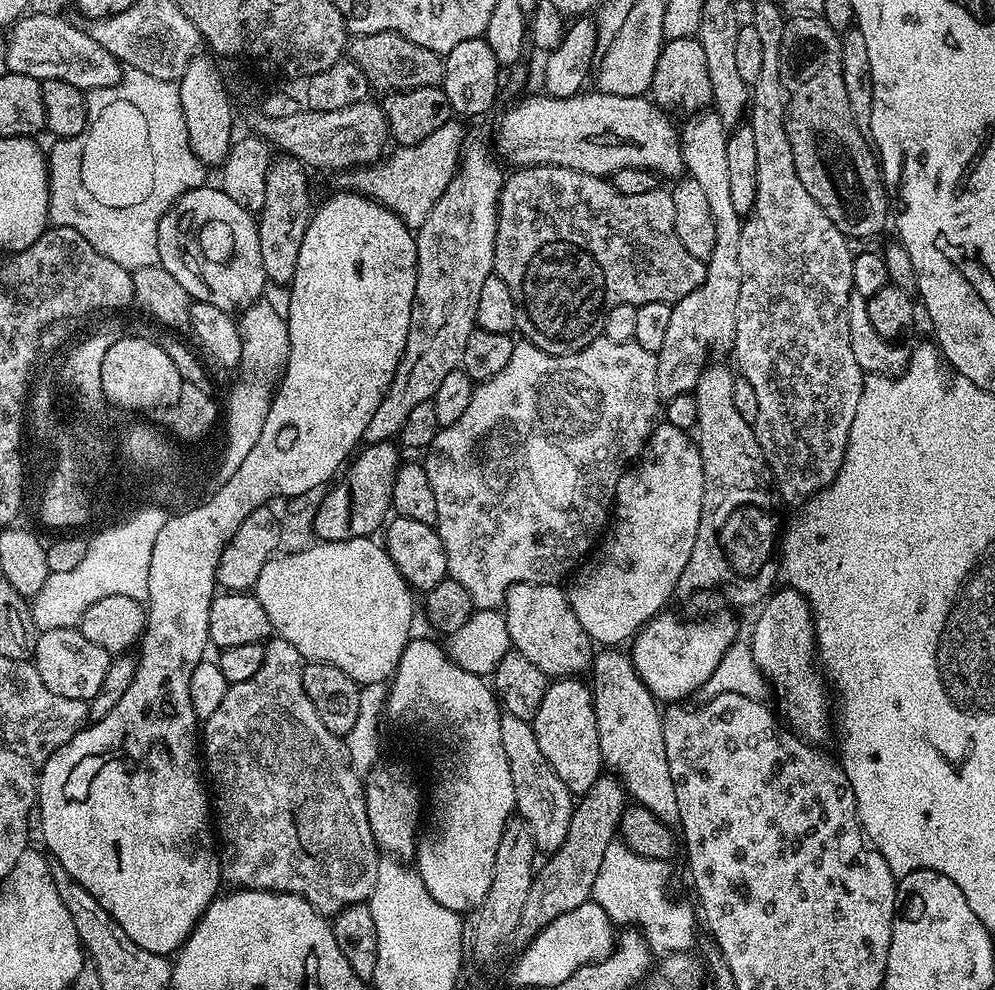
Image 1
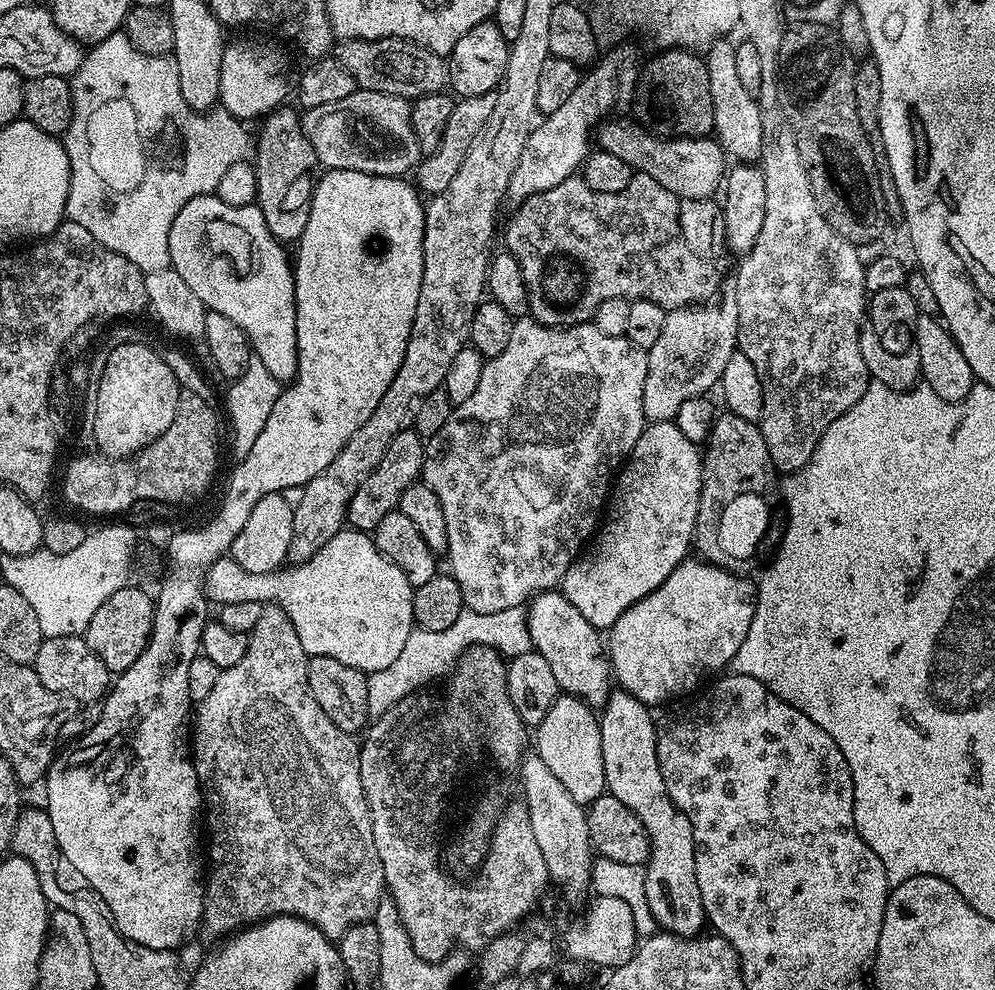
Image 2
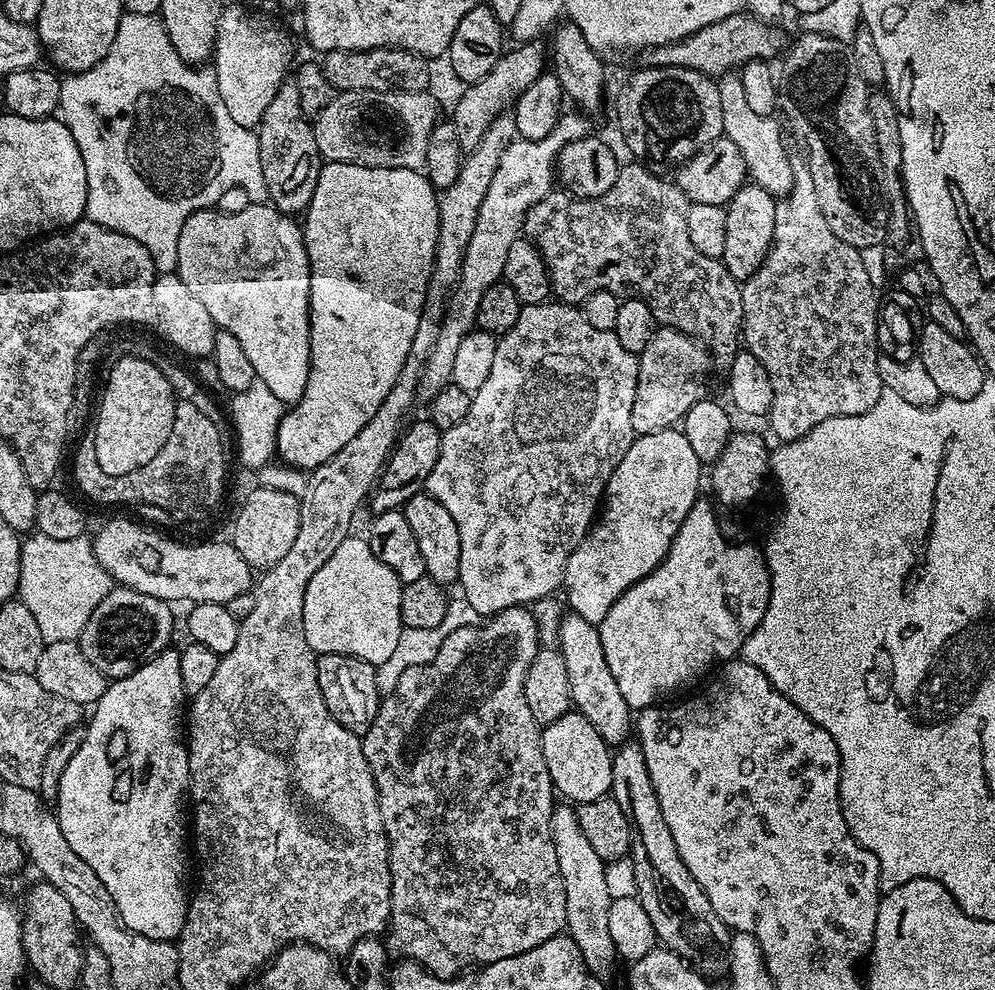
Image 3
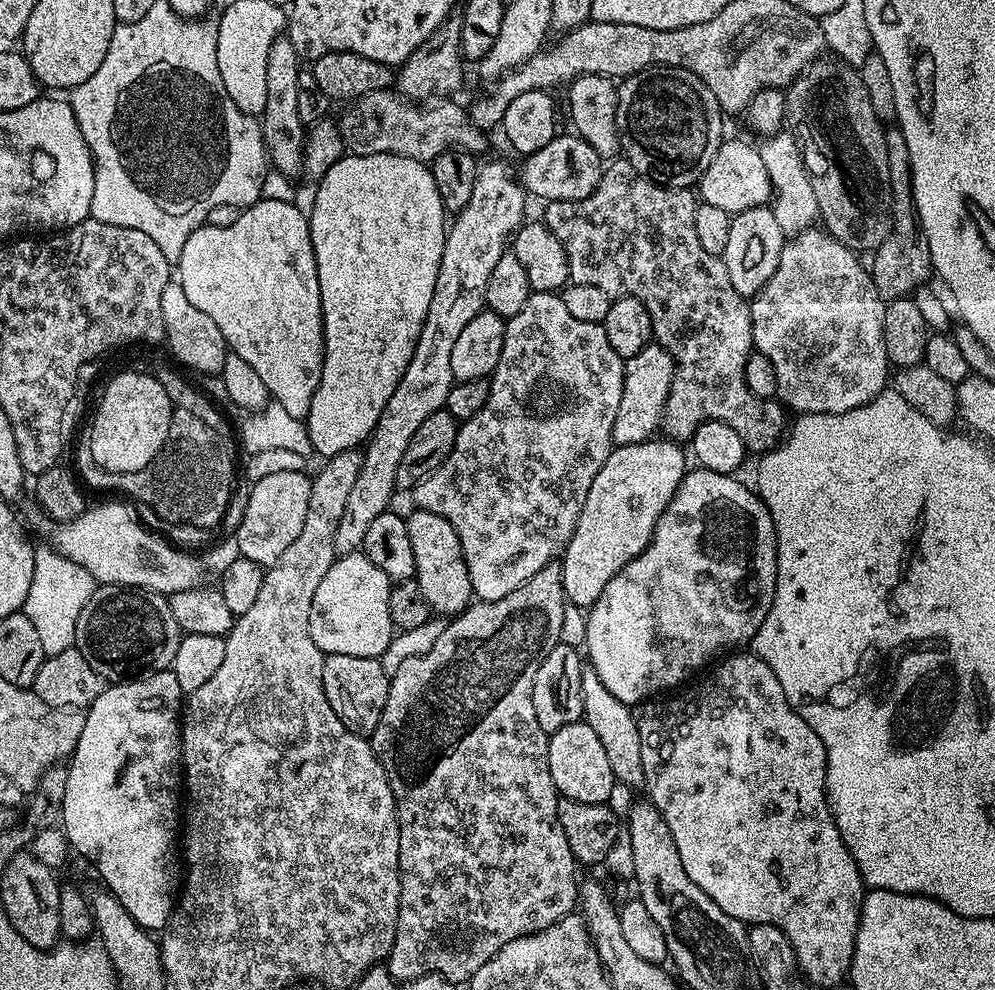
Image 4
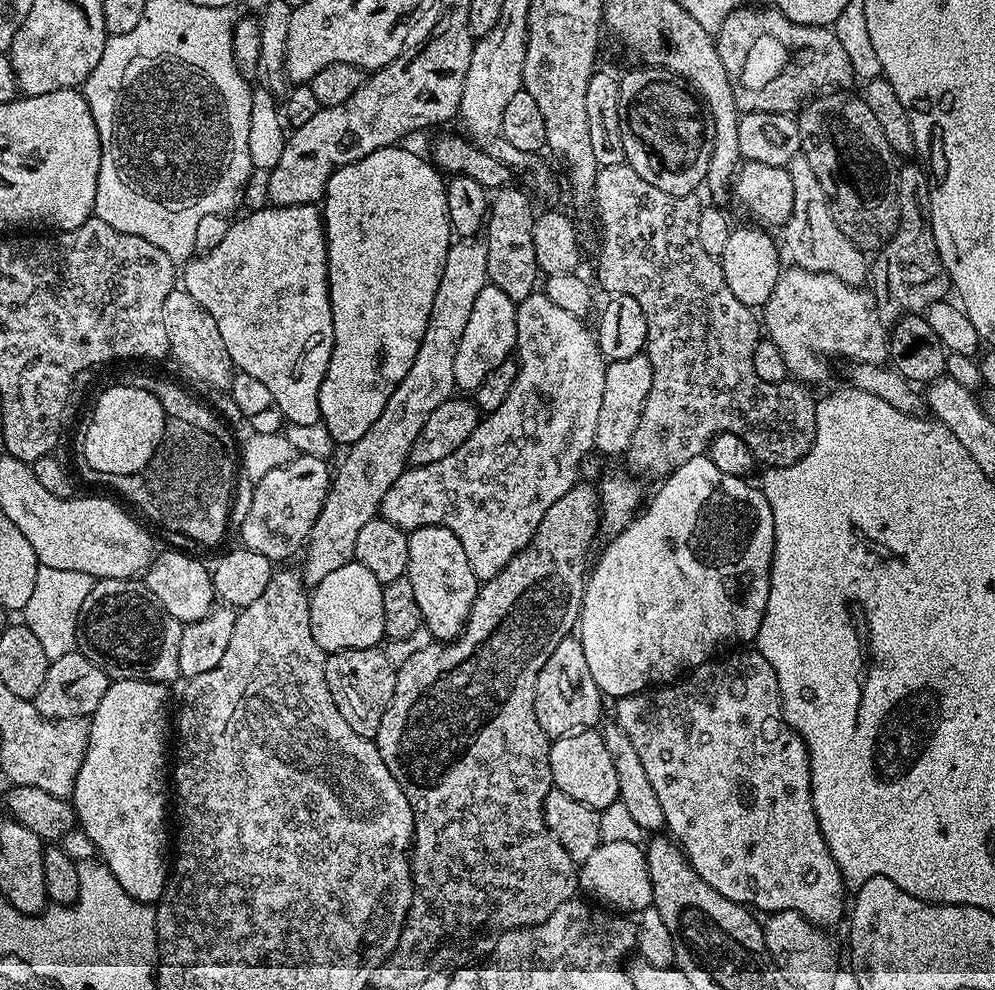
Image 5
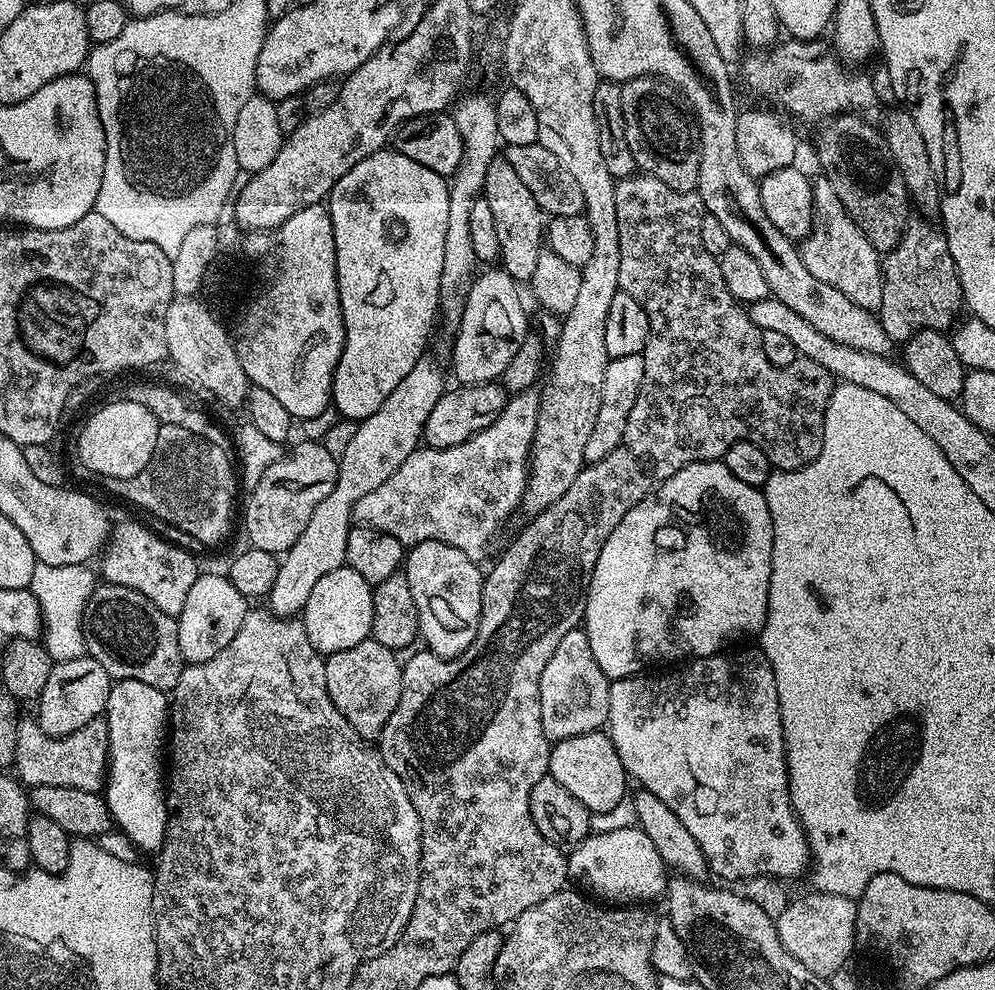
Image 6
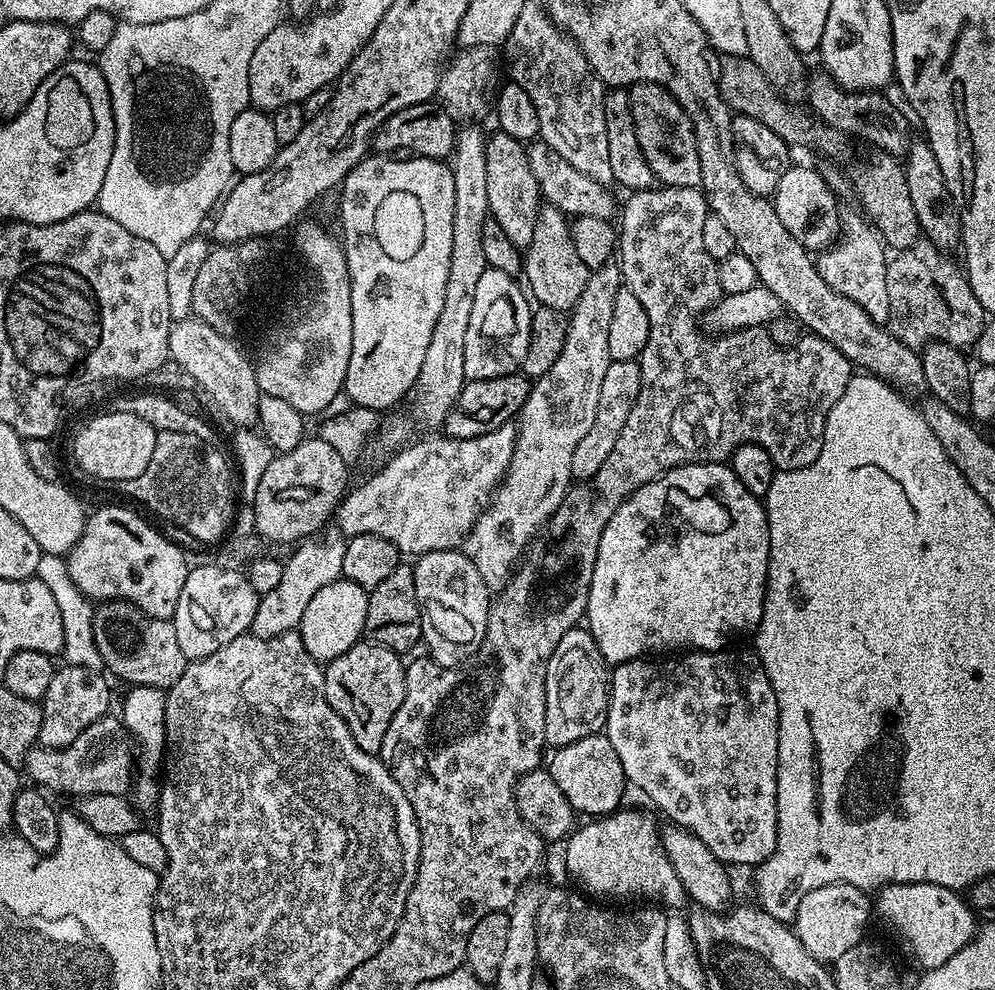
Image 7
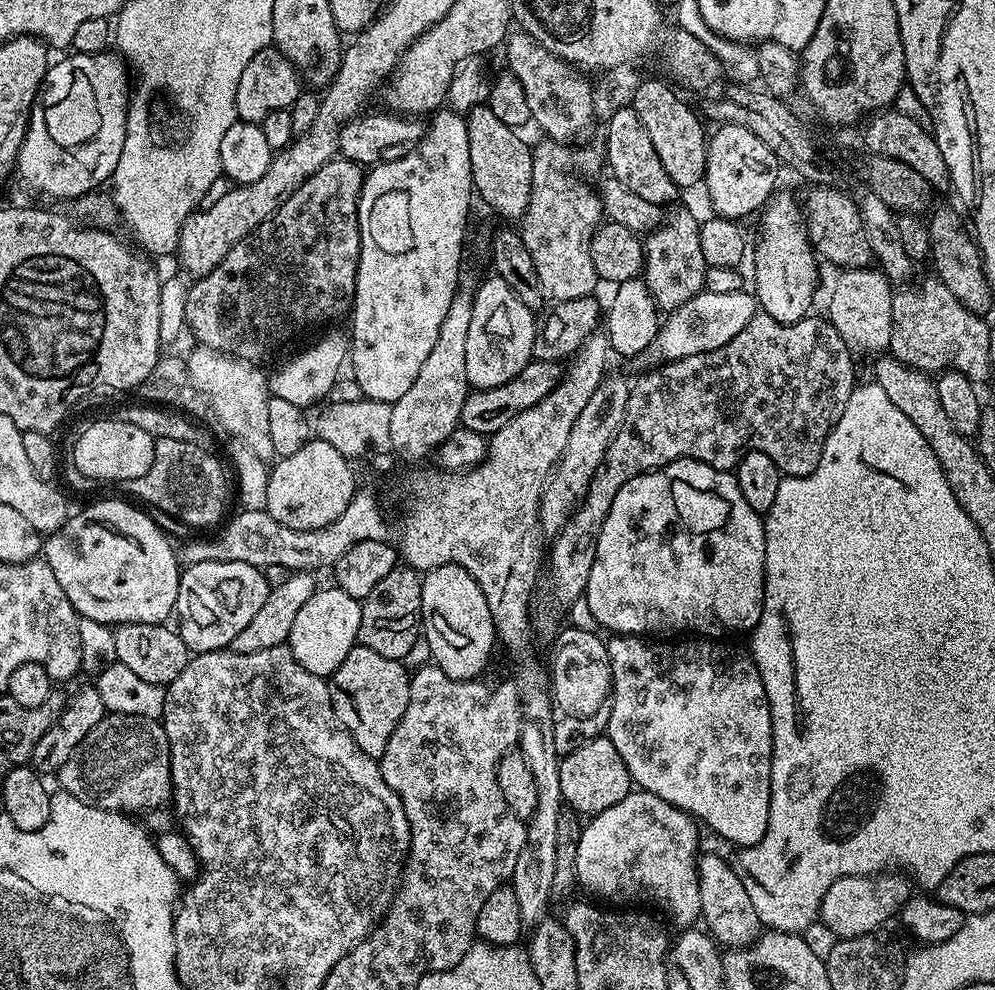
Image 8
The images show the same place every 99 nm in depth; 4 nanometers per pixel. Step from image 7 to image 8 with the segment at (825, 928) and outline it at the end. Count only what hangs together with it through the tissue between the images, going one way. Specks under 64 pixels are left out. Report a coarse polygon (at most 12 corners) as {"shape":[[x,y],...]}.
{"shape":[[896,870],[843,876],[819,923],[836,938],[883,929],[913,895]]}

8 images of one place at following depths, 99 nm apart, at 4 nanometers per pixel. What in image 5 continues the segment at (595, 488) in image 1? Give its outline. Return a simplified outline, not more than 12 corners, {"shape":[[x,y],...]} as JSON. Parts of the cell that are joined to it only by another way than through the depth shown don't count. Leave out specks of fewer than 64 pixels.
{"shape":[[543,290],[514,386],[379,515],[494,578],[581,479],[606,361]]}

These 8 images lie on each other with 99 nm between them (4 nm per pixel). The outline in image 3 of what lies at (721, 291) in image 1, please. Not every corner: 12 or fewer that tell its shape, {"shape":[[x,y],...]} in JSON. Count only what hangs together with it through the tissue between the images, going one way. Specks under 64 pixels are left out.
{"shape":[[657,327],[638,354],[636,436],[675,428],[702,399],[707,351]]}

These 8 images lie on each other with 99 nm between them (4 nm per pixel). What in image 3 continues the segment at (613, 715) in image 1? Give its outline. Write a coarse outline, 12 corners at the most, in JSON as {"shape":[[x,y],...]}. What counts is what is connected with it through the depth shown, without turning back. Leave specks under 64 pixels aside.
{"shape":[[639,743],[612,754],[636,896],[663,947],[712,974],[730,930],[662,818]]}

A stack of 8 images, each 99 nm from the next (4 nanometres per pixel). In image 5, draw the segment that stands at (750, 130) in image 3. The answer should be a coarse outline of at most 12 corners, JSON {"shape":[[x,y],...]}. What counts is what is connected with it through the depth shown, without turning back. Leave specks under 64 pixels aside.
{"shape":[[810,162],[786,167],[794,210],[782,248],[795,267],[847,284],[868,276]]}

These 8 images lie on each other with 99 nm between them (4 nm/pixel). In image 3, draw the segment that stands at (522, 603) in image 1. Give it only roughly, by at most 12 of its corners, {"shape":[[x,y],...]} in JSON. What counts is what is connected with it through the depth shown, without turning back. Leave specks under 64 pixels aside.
{"shape":[[568,614],[558,647],[572,708],[610,746],[634,732],[599,627]]}

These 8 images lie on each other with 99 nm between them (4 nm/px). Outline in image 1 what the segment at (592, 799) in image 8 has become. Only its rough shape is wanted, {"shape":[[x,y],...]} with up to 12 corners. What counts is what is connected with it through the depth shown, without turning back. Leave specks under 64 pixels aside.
{"shape":[[551,681],[530,721],[568,791],[602,775],[592,689]]}

